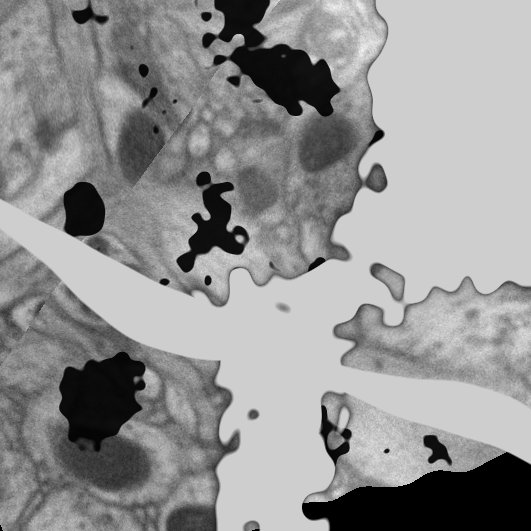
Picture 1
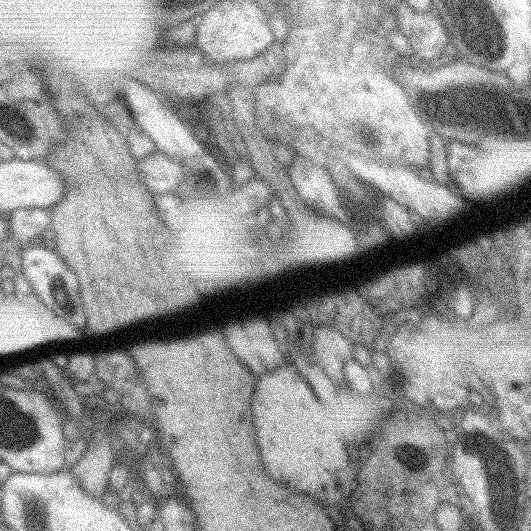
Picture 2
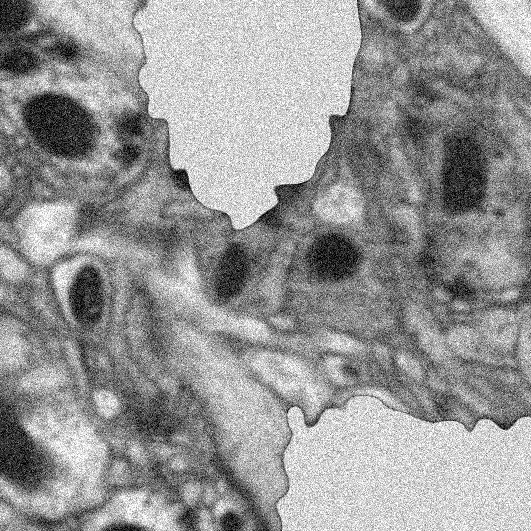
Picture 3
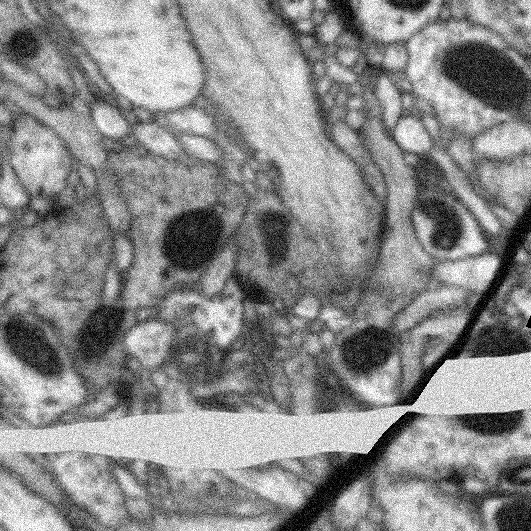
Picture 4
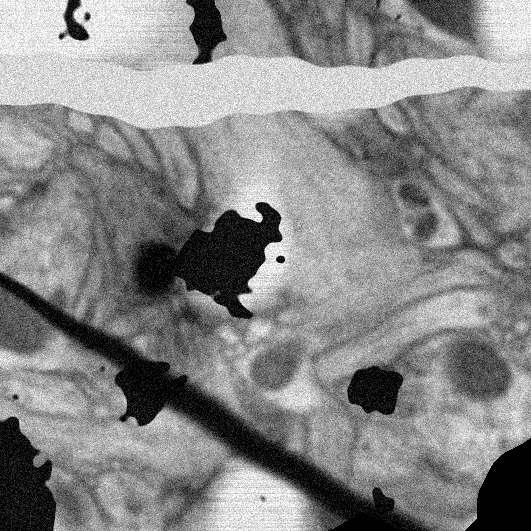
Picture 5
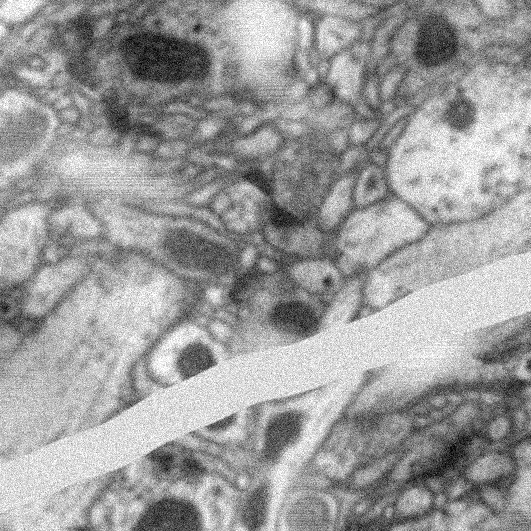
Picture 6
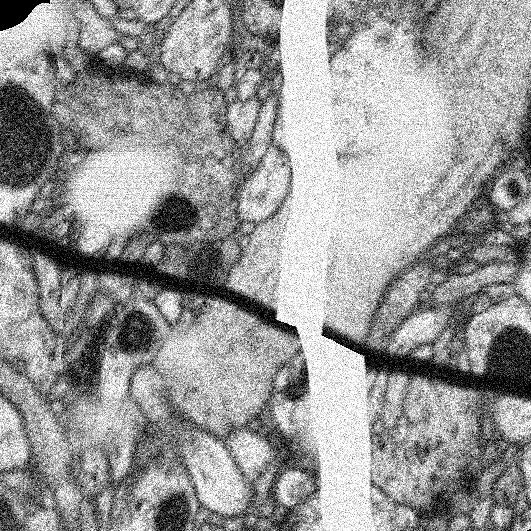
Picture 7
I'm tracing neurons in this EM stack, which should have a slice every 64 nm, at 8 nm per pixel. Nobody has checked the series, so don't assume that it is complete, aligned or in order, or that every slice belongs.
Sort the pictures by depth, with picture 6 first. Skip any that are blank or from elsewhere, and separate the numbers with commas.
6, 3, 4, 1, 5, 7, 2

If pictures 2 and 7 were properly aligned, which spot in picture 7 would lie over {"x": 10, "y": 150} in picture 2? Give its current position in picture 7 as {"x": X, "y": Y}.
{"x": 196, "y": 516}

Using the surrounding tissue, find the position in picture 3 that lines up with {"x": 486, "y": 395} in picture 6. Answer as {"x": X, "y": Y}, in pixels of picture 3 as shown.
{"x": 211, "y": 442}

